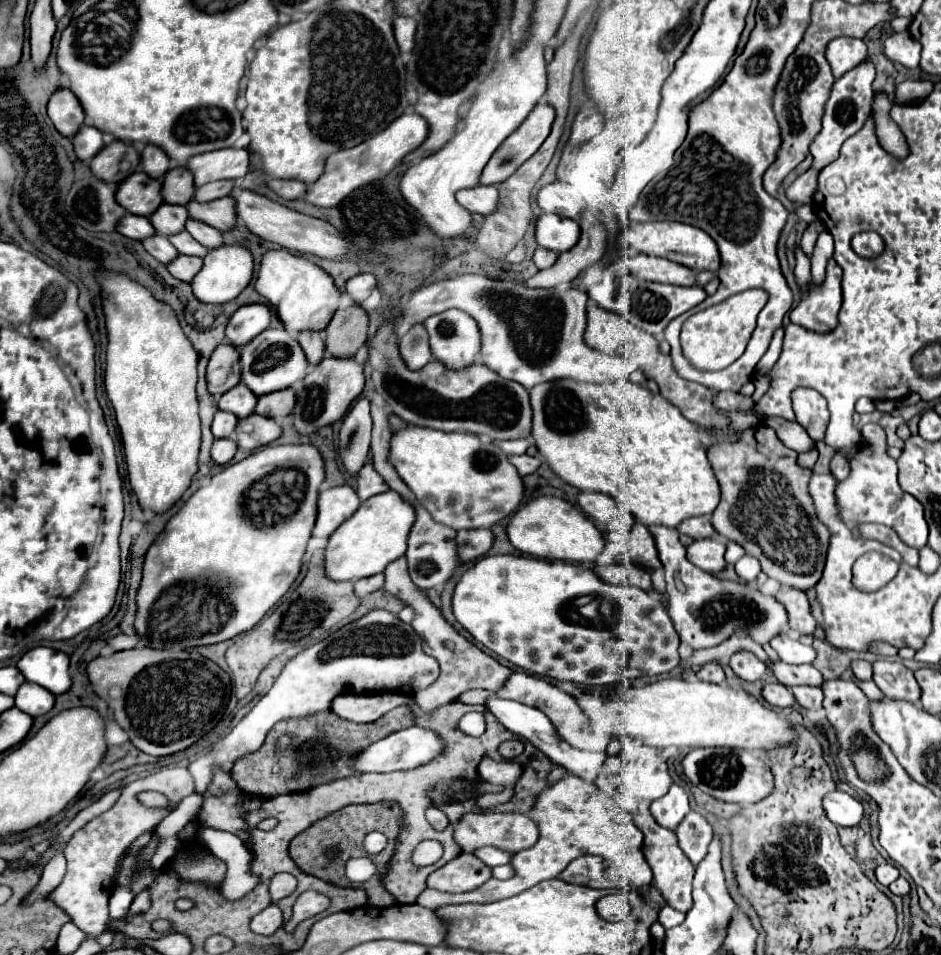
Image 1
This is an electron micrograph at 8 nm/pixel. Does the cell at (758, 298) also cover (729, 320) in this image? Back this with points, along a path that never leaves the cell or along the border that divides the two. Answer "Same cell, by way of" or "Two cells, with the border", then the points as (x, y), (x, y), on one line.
Same cell, by way of (742, 308)

